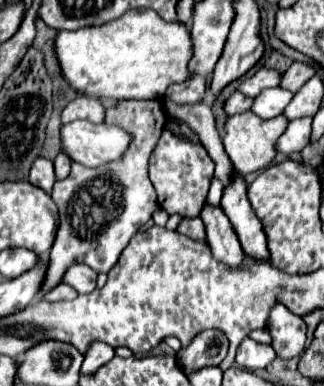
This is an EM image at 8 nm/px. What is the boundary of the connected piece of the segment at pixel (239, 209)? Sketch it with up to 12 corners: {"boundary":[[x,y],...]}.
{"boundary":[[236,174],[224,188],[222,210],[232,222],[244,254],[270,260],[266,234]]}

